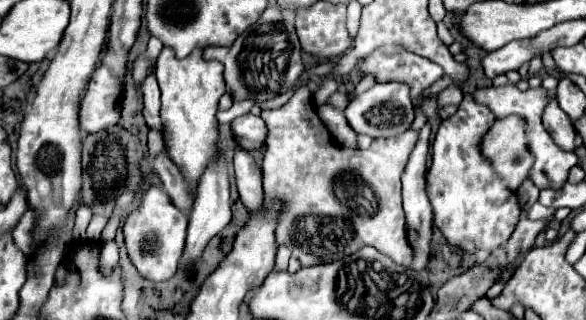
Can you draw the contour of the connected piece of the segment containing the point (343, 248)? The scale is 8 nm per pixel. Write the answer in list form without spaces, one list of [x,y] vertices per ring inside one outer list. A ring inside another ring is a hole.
[[[308,87],[296,89],[286,105],[278,109],[262,111],[262,119],[266,121],[266,127],[268,127],[266,153],[262,163],[264,195],[270,201],[274,199],[284,201],[284,211],[276,227],[278,245],[286,245],[292,251],[292,255],[300,259],[304,267],[318,265],[318,263],[332,263],[340,257],[356,253],[366,245],[376,247],[384,255],[392,257],[392,261],[396,261],[398,265],[408,267],[412,261],[412,249],[410,249],[410,243],[406,237],[406,225],[404,225],[400,175],[406,169],[412,149],[416,147],[418,133],[408,129],[396,137],[374,139],[370,149],[366,151],[344,149],[320,123]]]

